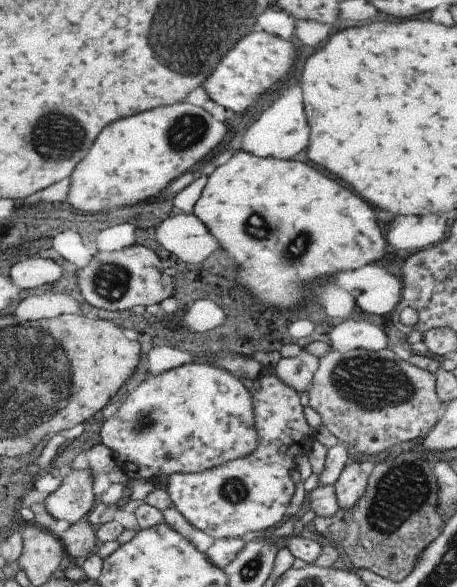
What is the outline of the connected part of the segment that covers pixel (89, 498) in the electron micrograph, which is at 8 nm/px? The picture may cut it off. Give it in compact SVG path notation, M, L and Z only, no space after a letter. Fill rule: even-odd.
M88 467L78 470L70 468L60 488L44 500L49 514L70 524L86 520L96 502L94 477L95 474Z

